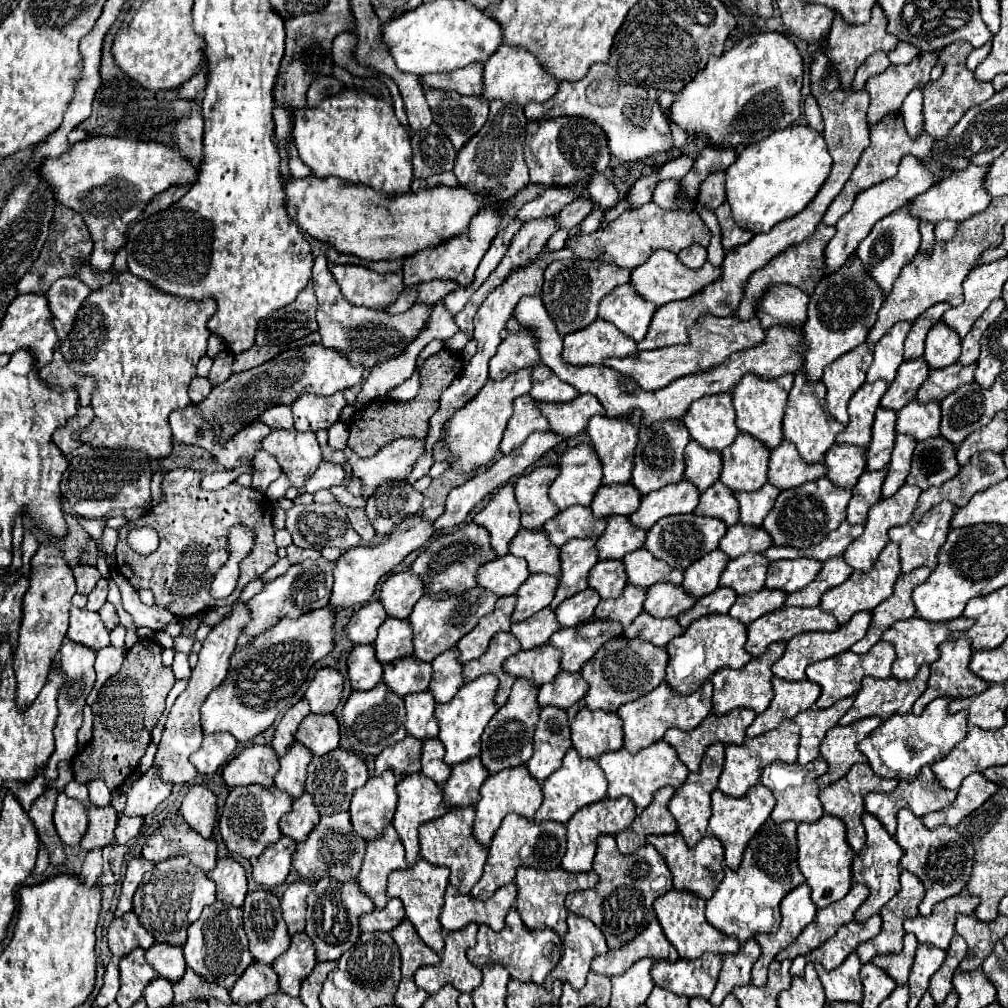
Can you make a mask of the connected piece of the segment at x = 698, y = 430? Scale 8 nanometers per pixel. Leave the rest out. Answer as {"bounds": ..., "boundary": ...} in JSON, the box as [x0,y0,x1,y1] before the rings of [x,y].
{"bounds":[683,392,737,450],"boundary":[[[731,392],[699,398],[687,410],[683,424],[691,438],[707,450],[723,450],[737,438]]]}

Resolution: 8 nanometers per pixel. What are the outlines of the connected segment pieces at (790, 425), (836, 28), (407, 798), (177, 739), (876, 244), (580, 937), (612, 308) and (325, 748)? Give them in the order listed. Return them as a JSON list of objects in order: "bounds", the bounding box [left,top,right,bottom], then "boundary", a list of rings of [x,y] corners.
[{"bounds":[783,370,843,464],"boundary":[[[801,370],[795,372],[795,382],[789,392],[789,402],[787,402],[785,418],[783,418],[783,438],[795,444],[799,456],[807,464],[819,464],[823,462],[825,452],[835,444],[835,436],[841,430],[843,430],[843,424],[839,424],[827,410],[825,386],[821,382],[807,382]]]},{"bounds":[825,4,897,90],"boundary":[[[879,4],[873,6],[873,14],[871,14],[871,20],[867,24],[861,24],[861,26],[851,26],[847,24],[845,20],[841,20],[841,16],[837,14],[833,18],[833,24],[831,24],[831,30],[829,30],[829,36],[825,40],[825,56],[831,60],[833,68],[837,70],[839,74],[839,82],[841,82],[841,88],[843,90],[849,90],[851,88],[851,82],[853,82],[853,76],[857,72],[857,68],[865,62],[867,56],[871,56],[873,52],[879,52],[879,50],[885,50],[885,52],[891,52],[895,46],[897,46],[897,38],[887,34],[885,32],[885,14],[881,10]]]},{"bounds":[393,772,449,868],"boundary":[[[421,772],[413,774],[413,776],[405,776],[399,784],[397,784],[397,794],[399,794],[399,804],[397,804],[397,812],[393,818],[393,826],[405,846],[407,852],[407,864],[409,868],[417,862],[419,856],[419,838],[417,838],[417,828],[433,818],[445,816],[449,812],[449,806],[443,802],[443,790],[441,786],[437,786],[433,780],[429,780],[427,776],[421,776]]]},{"bounds":[155,602,251,784],"boundary":[[[239,602],[231,614],[227,614],[221,622],[217,622],[213,626],[213,630],[209,632],[209,636],[203,640],[203,646],[199,650],[199,662],[193,668],[193,674],[189,678],[189,684],[185,688],[185,692],[175,700],[167,722],[165,722],[165,730],[163,730],[163,738],[159,742],[159,750],[155,756],[155,764],[161,768],[161,780],[165,782],[173,782],[173,784],[187,784],[189,780],[193,780],[197,776],[197,768],[193,768],[193,764],[189,762],[189,756],[201,746],[203,740],[203,732],[201,732],[201,704],[205,702],[205,698],[209,696],[211,690],[215,690],[227,676],[227,668],[229,668],[229,658],[235,652],[237,646],[237,638],[243,632],[243,626],[249,624],[251,614],[247,608],[247,602]]]},{"bounds":[857,206,921,294],"boundary":[[[903,206],[873,226],[869,236],[865,240],[861,240],[861,244],[857,248],[857,256],[859,256],[865,272],[869,272],[869,276],[875,280],[875,284],[881,288],[881,292],[889,294],[893,290],[897,276],[901,274],[901,268],[905,264],[909,264],[913,260],[913,256],[917,254],[919,244],[921,244],[919,222],[913,216],[909,216]]]},{"bounds":[545,914,607,990],"boundary":[[[569,914],[567,926],[569,928],[563,936],[565,952],[563,952],[559,964],[549,974],[545,988],[549,988],[553,984],[553,980],[569,982],[575,990],[583,988],[587,974],[589,974],[591,960],[595,956],[601,956],[607,952],[605,938],[603,938],[601,930],[591,920]]]},{"bounds":[599,284,655,342],"boundary":[[[625,284],[617,286],[609,296],[601,300],[599,318],[615,324],[631,340],[641,342],[647,334],[655,310],[655,304],[643,300],[639,294],[635,294],[631,284]]]},{"bounds":[295,714,339,756],"boundary":[[[309,714],[299,724],[295,738],[307,746],[313,756],[323,756],[339,746],[339,724],[333,714]]]}]

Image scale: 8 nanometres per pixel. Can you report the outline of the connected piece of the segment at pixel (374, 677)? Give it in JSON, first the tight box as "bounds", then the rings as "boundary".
{"bounds":[347,646,383,690],"boundary":[[[355,646],[347,658],[347,674],[353,690],[371,690],[383,680],[383,666],[377,662],[373,646]]]}

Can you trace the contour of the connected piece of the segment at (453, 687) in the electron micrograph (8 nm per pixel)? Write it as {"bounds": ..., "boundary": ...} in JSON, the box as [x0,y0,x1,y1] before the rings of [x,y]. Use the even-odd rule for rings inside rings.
{"bounds":[429,648,463,704],"boundary":[[[455,648],[443,652],[441,656],[433,658],[433,680],[429,690],[435,696],[435,702],[445,704],[449,702],[457,690],[463,686],[461,678],[461,664],[457,662],[457,652]]]}

